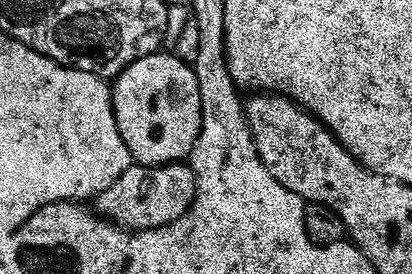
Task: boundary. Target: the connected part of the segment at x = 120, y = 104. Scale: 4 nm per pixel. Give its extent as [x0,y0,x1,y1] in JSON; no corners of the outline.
[112,53,201,167]

